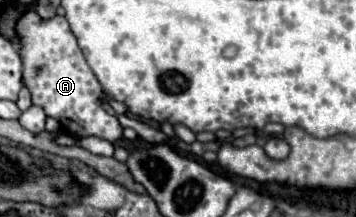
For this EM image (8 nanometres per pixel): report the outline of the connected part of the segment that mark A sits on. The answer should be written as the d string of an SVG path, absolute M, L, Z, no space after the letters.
M54 16L26 26L18 44L24 48L24 54L20 54L22 82L32 94L32 104L44 108L46 116L62 122L62 130L74 138L98 136L108 142L118 142L122 138L124 128L116 116L102 108L102 102L106 102L104 90L86 64L64 16Z

